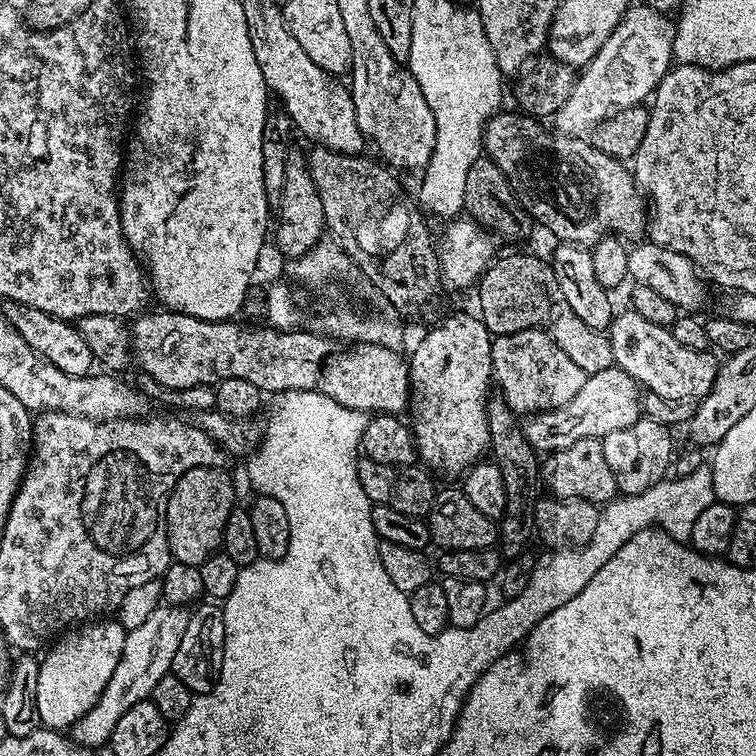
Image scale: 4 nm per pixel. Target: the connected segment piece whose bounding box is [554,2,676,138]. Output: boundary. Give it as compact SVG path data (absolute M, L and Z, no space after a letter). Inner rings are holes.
M642 2L629 3L624 17L614 26L602 50L579 69L570 98L554 117L555 131L561 136L587 137L598 122L618 114L618 110L644 104L655 93L662 78L673 67L672 47L676 26L671 15L658 12Z

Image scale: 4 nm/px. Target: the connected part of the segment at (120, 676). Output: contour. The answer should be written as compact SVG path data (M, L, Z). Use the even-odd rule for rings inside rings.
M161 606L146 618L146 622L142 622L142 626L125 635L122 658L118 658L118 666L114 666L114 674L110 674L110 682L106 682L102 698L98 698L98 702L94 702L94 706L90 706L90 710L82 714L70 729L73 744L93 750L99 749L99 744L107 745L114 726L118 726L118 718L122 718L130 706L151 697L154 686L158 686L158 678L172 671L174 653L178 651L178 642L182 642L182 634L186 634L189 615L189 609L184 606Z

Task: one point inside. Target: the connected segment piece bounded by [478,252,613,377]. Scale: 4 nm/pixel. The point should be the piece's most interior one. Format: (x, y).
(517, 292)

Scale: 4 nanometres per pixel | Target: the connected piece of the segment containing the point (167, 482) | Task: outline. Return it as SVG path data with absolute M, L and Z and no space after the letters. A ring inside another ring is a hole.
M98 456L86 470L82 478L84 496L84 520L96 540L96 552L118 552L118 518L158 518L166 514L167 493L178 482L178 474L164 474L164 478L150 476L146 466L134 462L132 458L120 456Z

